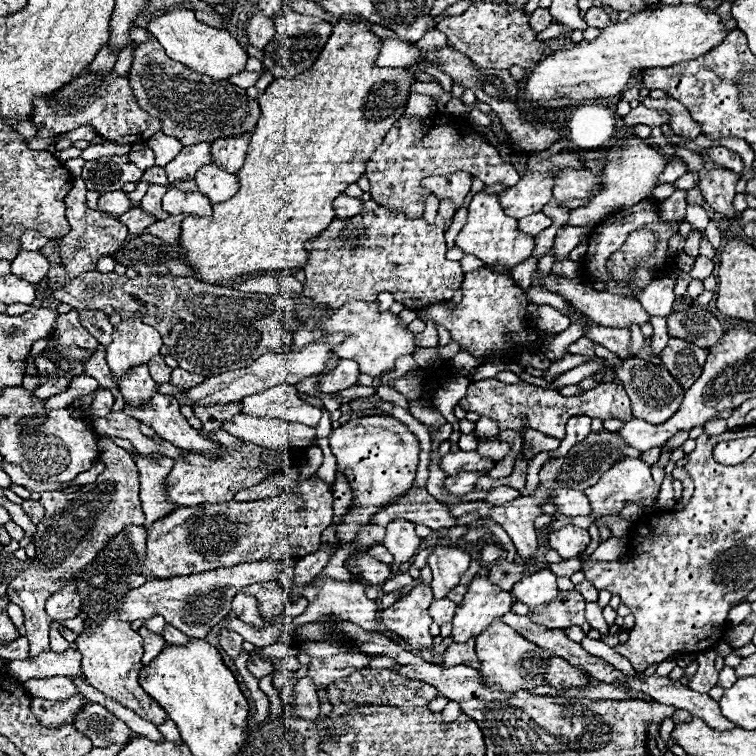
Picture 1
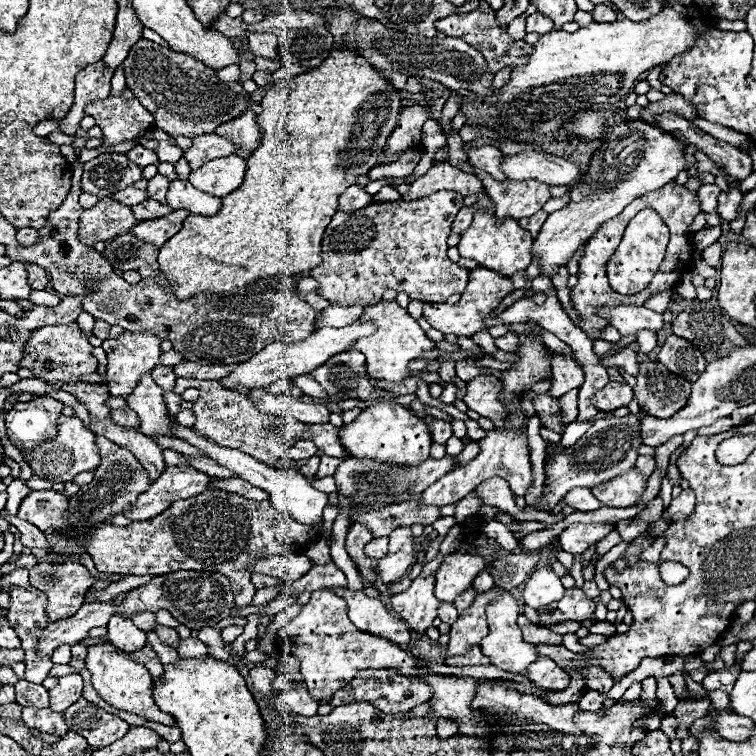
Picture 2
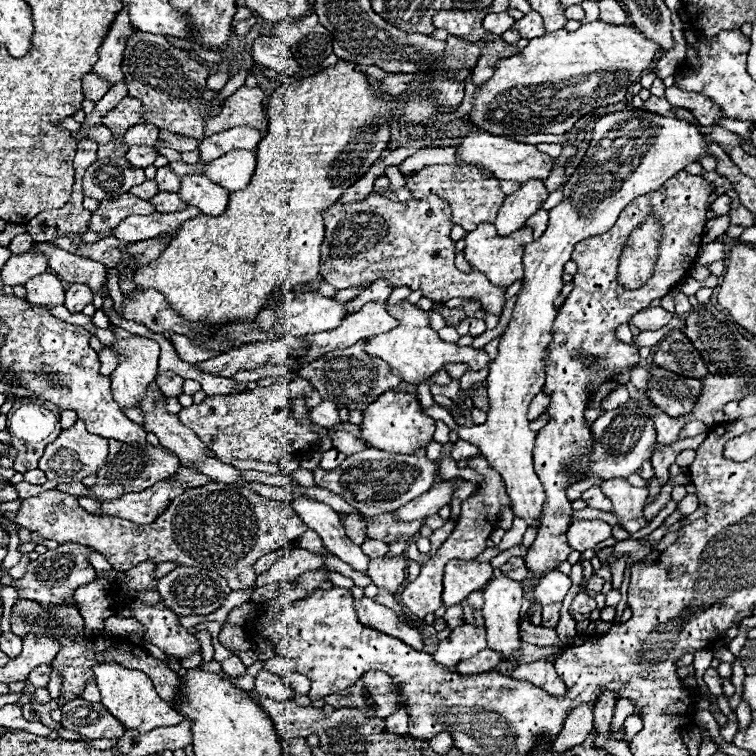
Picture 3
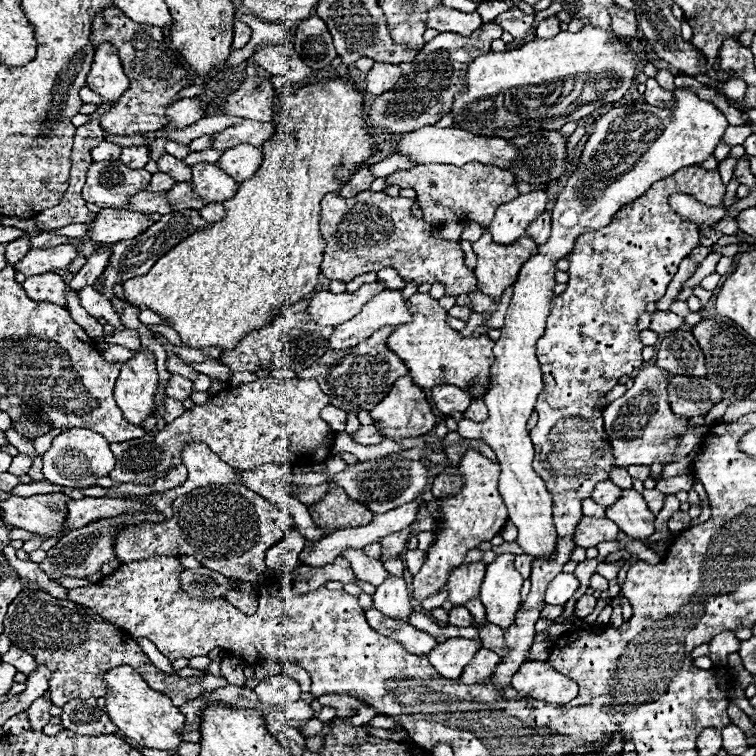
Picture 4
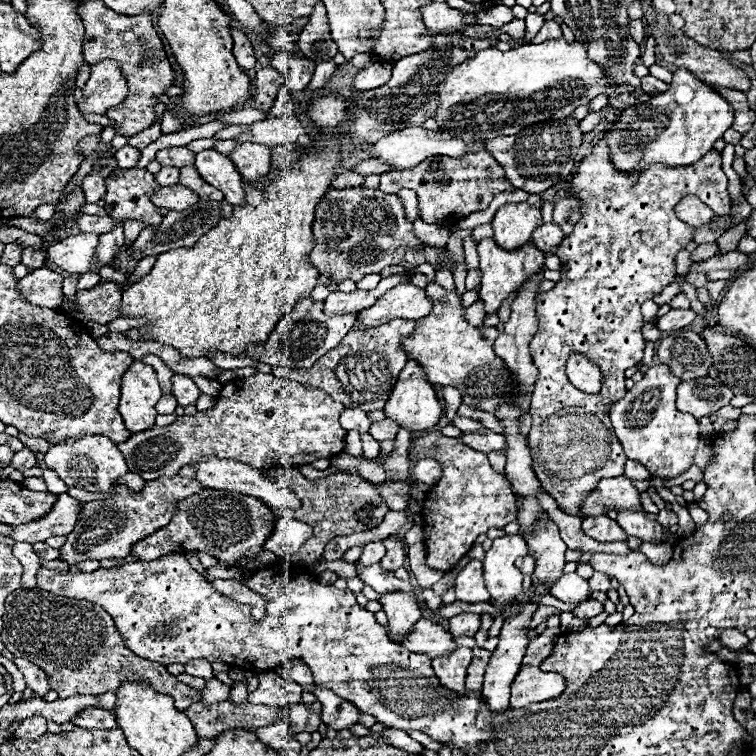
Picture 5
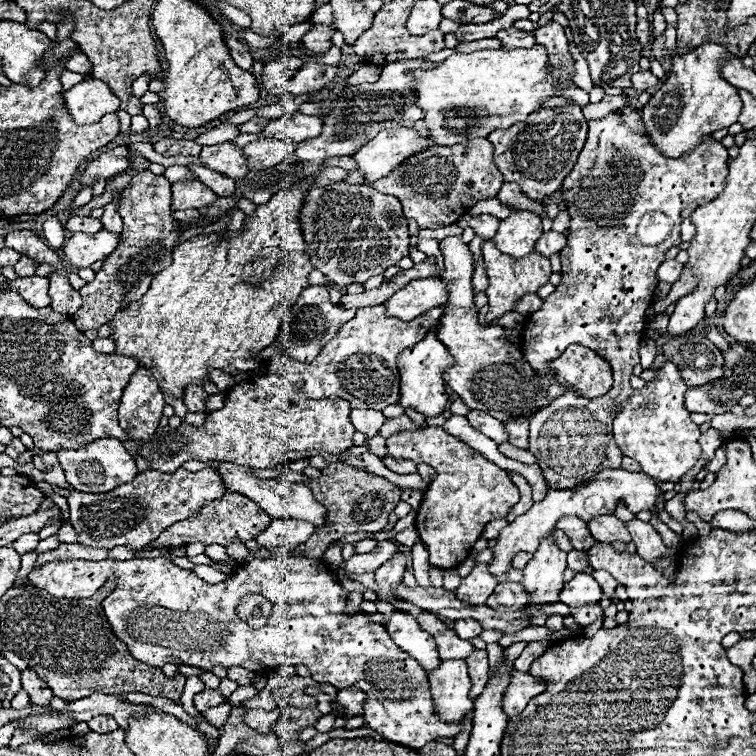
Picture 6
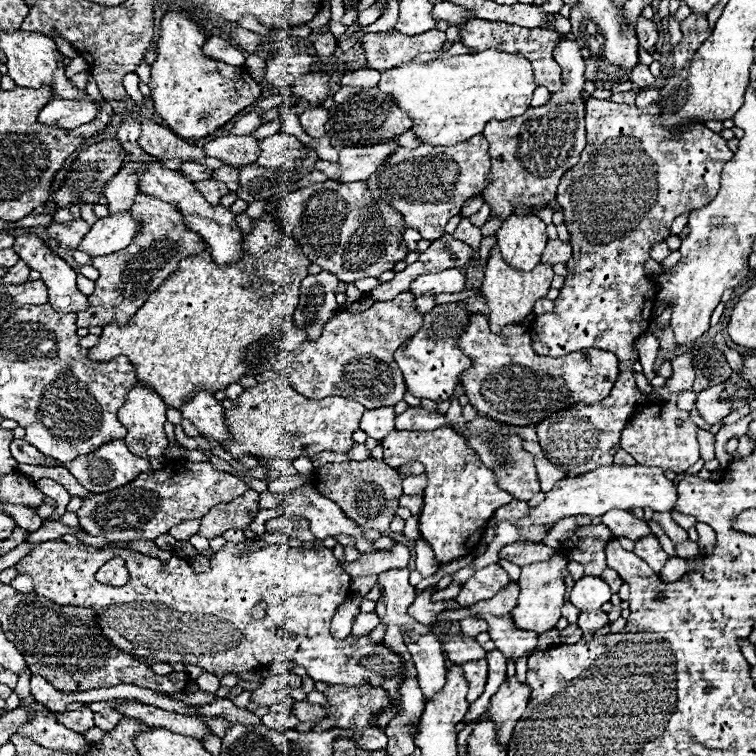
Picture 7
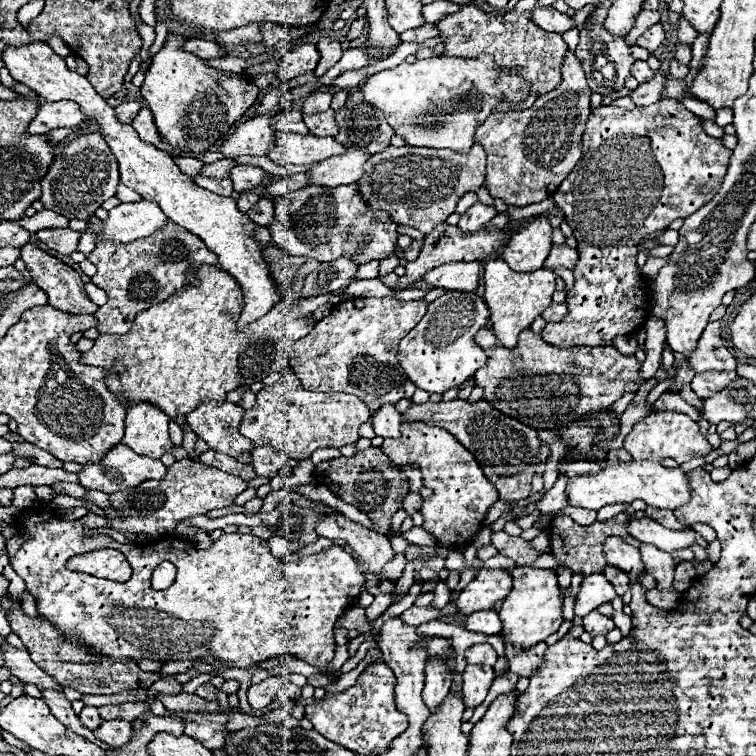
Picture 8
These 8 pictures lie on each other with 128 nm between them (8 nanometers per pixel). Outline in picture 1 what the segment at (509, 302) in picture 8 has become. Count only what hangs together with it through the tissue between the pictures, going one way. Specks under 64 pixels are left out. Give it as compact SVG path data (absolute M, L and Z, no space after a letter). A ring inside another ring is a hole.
M480 190L472 198L470 208L468 208L468 220L456 238L456 246L462 248L464 254L472 254L472 256L480 258L484 264L504 262L508 268L514 268L516 264L530 258L534 244L536 244L534 236L520 232L516 220L512 220L510 216L504 216L504 210L498 202L498 196L488 194L486 190Z

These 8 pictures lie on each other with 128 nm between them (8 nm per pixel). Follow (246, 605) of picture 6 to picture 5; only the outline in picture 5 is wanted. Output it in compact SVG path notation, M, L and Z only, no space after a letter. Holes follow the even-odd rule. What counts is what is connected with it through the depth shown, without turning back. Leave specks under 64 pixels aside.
M214 580L212 586L214 586L220 594L230 596L230 598L234 598L236 602L252 604L252 610L258 612L258 614L262 612L262 616L264 616L264 598L262 598L260 594L252 592L246 584L238 582L238 580Z

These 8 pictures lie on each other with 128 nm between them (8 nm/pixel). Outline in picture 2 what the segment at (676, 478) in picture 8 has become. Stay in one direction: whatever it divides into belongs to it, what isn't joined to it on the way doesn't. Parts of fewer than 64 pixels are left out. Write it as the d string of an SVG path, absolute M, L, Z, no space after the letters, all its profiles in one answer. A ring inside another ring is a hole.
M574 488L564 496L566 504L570 504L570 508L574 508L576 512L590 512L590 510L598 510L602 504L592 496L590 488ZM500 590L500 592L502 592L502 596L500 596L494 604L490 604L490 606L486 608L490 632L488 632L488 636L480 642L480 648L482 648L484 656L490 658L490 664L494 664L496 668L506 670L506 672L512 672L512 674L522 674L522 676L526 676L528 666L534 664L536 658L538 658L536 646L524 642L524 638L522 638L522 632L520 632L520 628L518 628L518 624L516 624L516 616L520 614L520 608L518 608L514 596L512 596L510 592L506 592L506 590Z

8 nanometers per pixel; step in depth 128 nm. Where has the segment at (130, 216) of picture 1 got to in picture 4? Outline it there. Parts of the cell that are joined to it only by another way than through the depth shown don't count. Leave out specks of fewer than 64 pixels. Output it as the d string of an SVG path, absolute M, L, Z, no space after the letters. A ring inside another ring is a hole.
M182 182L182 184L174 184L168 192L168 202L172 206L174 212L180 212L180 210L200 210L202 206L206 206L204 200L198 200L192 190L190 190L190 184L188 182Z

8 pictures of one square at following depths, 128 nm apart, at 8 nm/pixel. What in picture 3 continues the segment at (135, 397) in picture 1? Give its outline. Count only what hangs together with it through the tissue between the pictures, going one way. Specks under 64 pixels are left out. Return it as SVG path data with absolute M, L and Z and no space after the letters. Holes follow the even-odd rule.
M152 382L140 400L140 410L144 414L144 430L154 432L160 440L160 444L168 450L172 450L182 462L186 464L200 464L206 456L206 444L200 444L198 436L180 424L176 414L168 414L164 408L164 394Z

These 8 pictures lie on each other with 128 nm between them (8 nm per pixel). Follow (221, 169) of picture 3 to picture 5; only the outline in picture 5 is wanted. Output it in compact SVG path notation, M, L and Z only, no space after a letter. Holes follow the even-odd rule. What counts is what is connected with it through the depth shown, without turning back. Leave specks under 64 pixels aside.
M254 142L236 144L228 158L246 180L264 176L270 170L270 148L264 144Z

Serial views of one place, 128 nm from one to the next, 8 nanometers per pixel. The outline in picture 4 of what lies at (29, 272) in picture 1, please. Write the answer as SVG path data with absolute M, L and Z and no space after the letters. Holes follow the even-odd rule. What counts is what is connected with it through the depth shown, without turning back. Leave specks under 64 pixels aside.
M46 272L40 276L28 276L22 286L24 286L30 300L66 306L66 296L64 296L66 282L54 272Z

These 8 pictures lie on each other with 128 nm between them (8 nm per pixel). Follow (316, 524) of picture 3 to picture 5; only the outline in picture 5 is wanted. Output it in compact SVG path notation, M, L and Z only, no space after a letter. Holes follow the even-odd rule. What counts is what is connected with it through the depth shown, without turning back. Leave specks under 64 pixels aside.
M370 564L370 566L356 566L356 572L360 576L360 580L368 586L372 586L376 592L384 594L384 592L396 592L396 590L406 590L410 594L414 594L410 582L406 580L398 580L394 576L394 572L384 570L380 564Z

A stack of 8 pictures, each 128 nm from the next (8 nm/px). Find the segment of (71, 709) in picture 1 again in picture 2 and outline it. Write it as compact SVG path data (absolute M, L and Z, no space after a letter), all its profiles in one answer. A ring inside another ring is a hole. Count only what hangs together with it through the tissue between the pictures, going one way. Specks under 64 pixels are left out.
M24 706L22 708L22 720L38 730L38 732L46 732L46 734L56 734L56 736L64 736L68 732L66 720L64 720L64 712L56 712L52 708L36 708L36 706Z

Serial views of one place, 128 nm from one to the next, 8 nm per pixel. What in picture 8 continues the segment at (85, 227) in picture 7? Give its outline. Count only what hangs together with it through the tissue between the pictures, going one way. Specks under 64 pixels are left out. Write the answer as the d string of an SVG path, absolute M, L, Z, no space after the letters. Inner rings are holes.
M46 228L46 230L36 232L36 238L60 254L72 254L82 234L70 228Z

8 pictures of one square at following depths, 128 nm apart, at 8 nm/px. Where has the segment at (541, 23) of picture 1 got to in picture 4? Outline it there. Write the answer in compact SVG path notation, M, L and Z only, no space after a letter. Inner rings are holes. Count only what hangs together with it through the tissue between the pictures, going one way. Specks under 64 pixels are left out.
M514 8L514 10L498 14L496 22L504 28L504 32L510 32L514 38L536 40L536 32L532 30L534 28L534 18L536 18L536 12L524 14L522 10Z

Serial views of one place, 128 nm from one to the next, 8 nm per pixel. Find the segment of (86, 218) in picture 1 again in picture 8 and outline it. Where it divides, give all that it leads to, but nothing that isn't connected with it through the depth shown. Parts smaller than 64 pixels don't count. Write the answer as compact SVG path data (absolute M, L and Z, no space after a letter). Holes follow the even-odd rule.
M194 176L194 182L200 184L202 188L218 194L218 196L230 196L232 194L232 182L228 178L202 178Z

